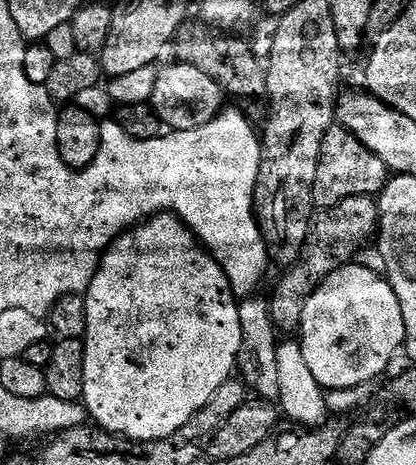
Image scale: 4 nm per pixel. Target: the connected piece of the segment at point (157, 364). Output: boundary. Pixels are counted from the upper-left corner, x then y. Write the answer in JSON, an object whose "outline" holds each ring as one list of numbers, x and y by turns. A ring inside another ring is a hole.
{"outline":[[165,212,156,214,144,222,139,222,133,230,128,230,120,237,115,238,109,250,103,254,102,260,98,264,98,271,92,276,84,297,88,312,88,324,84,339,82,402,86,407,87,415,98,429,107,430,109,434,117,434,118,437,126,438,129,442,164,440,168,436,180,432,180,428,184,428,184,424,188,424,188,420,192,420,192,416,196,416,196,412,200,412,200,408,204,408,204,404,208,404,212,400,212,396,216,396,220,387,225,382,231,381,238,365,238,353,242,339,240,336,240,312,238,311,239,299,234,297,232,288,228,284,228,276,224,276,224,268,220,268,218,261,208,253,196,235,178,219,177,214]]}

